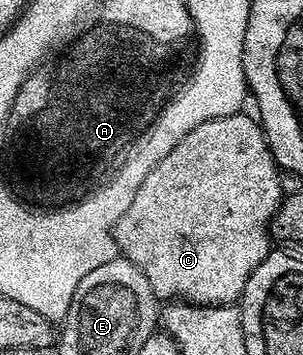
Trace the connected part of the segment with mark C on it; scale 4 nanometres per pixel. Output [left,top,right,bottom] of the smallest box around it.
[114,112,282,306]

